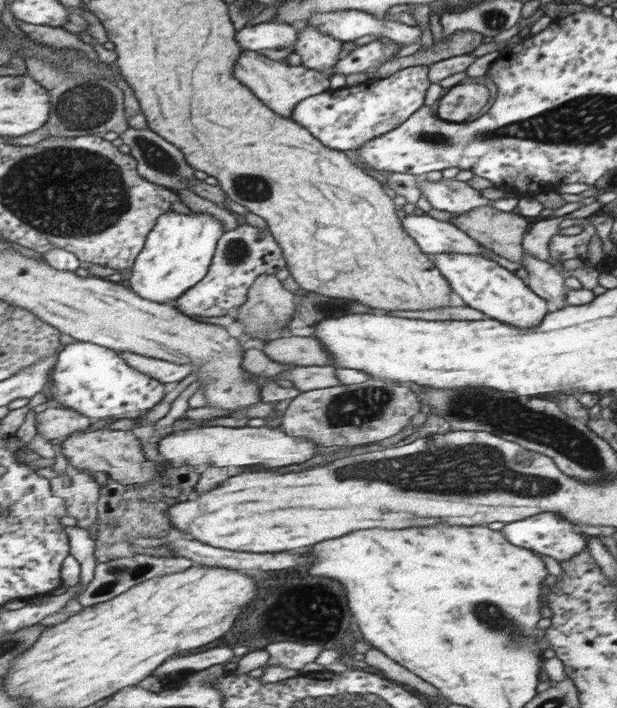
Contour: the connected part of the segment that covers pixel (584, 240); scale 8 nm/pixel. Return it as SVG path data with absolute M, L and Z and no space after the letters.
M590 218L563 220L559 226L560 230L570 228L571 226L581 226L582 232L574 234L574 236L566 236L566 234L556 234L549 241L549 253L552 258L564 261L570 258L578 258L580 254L586 254L588 250L588 240L594 234L594 228L588 224Z

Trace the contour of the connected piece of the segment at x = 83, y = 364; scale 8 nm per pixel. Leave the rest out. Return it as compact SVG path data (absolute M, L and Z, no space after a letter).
M78 341L61 350L48 387L54 400L90 418L135 419L158 406L172 386L130 366L117 350L93 342Z

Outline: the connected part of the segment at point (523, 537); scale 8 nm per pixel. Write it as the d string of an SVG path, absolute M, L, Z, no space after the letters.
M556 512L538 514L534 518L524 518L524 520L506 523L500 530L514 542L514 546L522 546L534 552L540 552L546 556L555 558L558 562L570 560L575 554L586 548L588 538L578 528L574 528L568 520L558 518Z

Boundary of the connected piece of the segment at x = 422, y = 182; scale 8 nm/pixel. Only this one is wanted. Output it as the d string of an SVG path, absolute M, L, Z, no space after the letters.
M424 177L418 179L418 189L424 198L430 202L432 209L449 212L450 220L456 220L458 216L464 216L470 210L479 206L491 206L500 212L513 213L519 204L519 198L503 198L496 201L483 198L481 192L471 188L467 182L446 179L438 182L430 182Z

